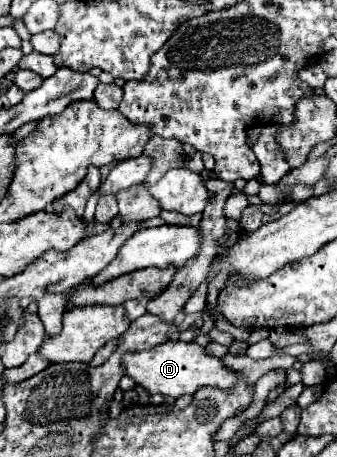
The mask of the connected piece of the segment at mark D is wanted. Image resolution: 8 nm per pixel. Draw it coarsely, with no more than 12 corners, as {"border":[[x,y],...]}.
{"border":[[195,342],[123,354],[123,370],[149,394],[225,390],[235,372]]}

